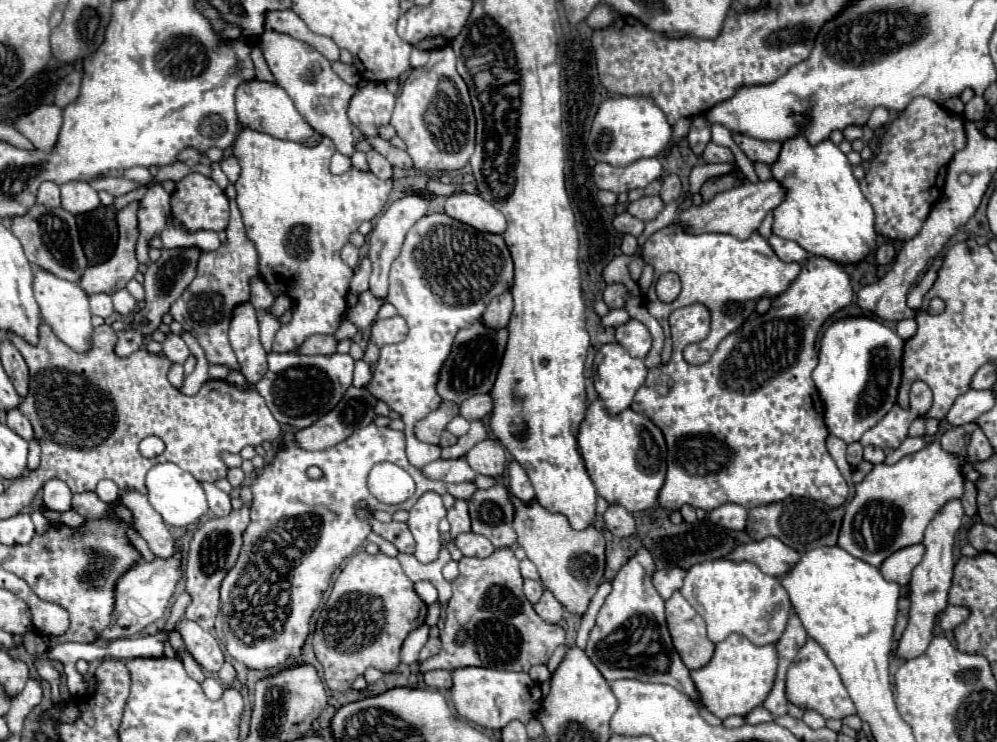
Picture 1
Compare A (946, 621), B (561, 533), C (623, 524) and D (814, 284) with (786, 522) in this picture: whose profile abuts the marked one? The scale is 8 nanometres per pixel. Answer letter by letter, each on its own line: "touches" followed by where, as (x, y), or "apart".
A: apart
B: apart
C: apart
D: touches (798, 496)

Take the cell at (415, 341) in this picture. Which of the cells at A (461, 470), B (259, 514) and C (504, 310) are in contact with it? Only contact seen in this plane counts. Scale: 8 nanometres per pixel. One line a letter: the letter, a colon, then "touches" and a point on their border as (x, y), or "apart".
A: touches (430, 462)
B: touches (406, 454)
C: touches (492, 299)

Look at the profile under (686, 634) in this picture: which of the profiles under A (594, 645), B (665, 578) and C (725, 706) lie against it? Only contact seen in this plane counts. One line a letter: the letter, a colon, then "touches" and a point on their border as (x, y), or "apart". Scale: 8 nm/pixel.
A: touches (672, 640)
B: touches (672, 594)
C: touches (707, 661)

